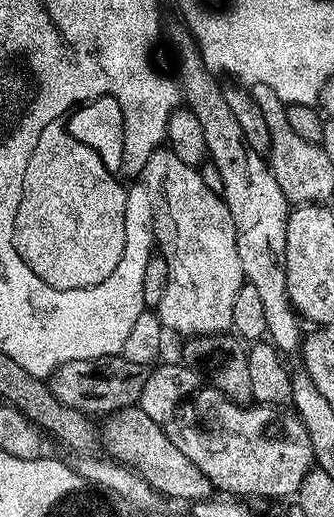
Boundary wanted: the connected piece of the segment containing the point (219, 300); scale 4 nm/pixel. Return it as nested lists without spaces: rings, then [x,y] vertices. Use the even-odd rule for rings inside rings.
[[[170,149],[160,150],[151,156],[147,165],[145,180],[147,191],[155,200],[151,203],[151,223],[155,226],[153,239],[167,254],[167,284],[159,299],[157,314],[168,332],[176,331],[182,337],[192,335],[222,335],[231,331],[233,301],[237,289],[244,283],[241,257],[237,257],[237,237],[233,217],[222,195],[213,193],[199,176],[198,170],[177,157]]]

